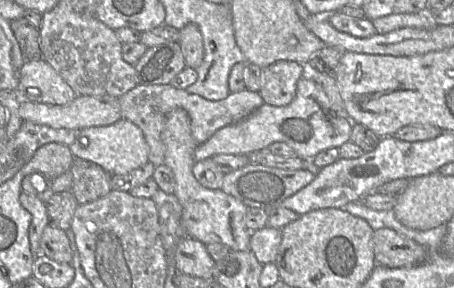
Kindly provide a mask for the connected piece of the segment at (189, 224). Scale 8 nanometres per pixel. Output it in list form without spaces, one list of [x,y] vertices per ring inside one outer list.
[[[176,108],[167,114],[161,138],[165,146],[163,164],[167,165],[174,175],[174,194],[182,206],[182,226],[186,235],[205,245],[220,243],[231,251],[250,250],[252,232],[246,226],[249,208],[221,189],[202,186],[193,175],[193,166],[196,163],[194,152],[198,144],[191,133],[190,117],[183,108]]]

